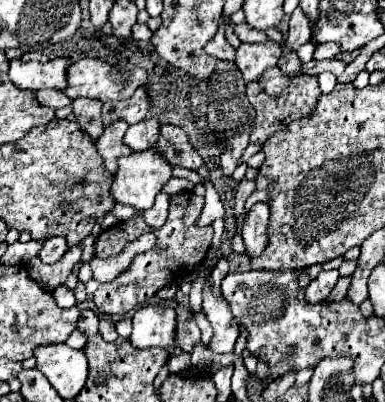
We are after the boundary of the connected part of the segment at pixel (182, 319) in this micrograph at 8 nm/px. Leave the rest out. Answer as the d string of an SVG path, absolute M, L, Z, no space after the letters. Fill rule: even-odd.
M178 306L176 308L176 314L178 314L178 338L176 338L176 346L180 346L184 352L192 352L194 346L202 344L200 342L200 330L192 318L192 312L190 308L184 308L184 306Z

